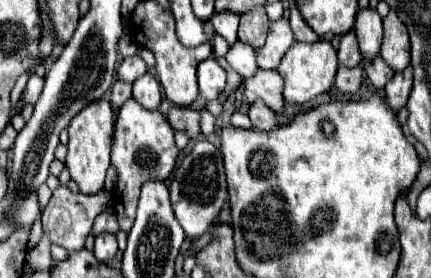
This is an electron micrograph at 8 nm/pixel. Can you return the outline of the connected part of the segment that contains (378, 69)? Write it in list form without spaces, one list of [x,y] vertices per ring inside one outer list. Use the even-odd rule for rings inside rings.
[[[376,56],[372,62],[364,64],[364,70],[376,90],[382,90],[386,86],[386,82],[394,76],[394,72],[386,66],[386,62],[380,56]]]

